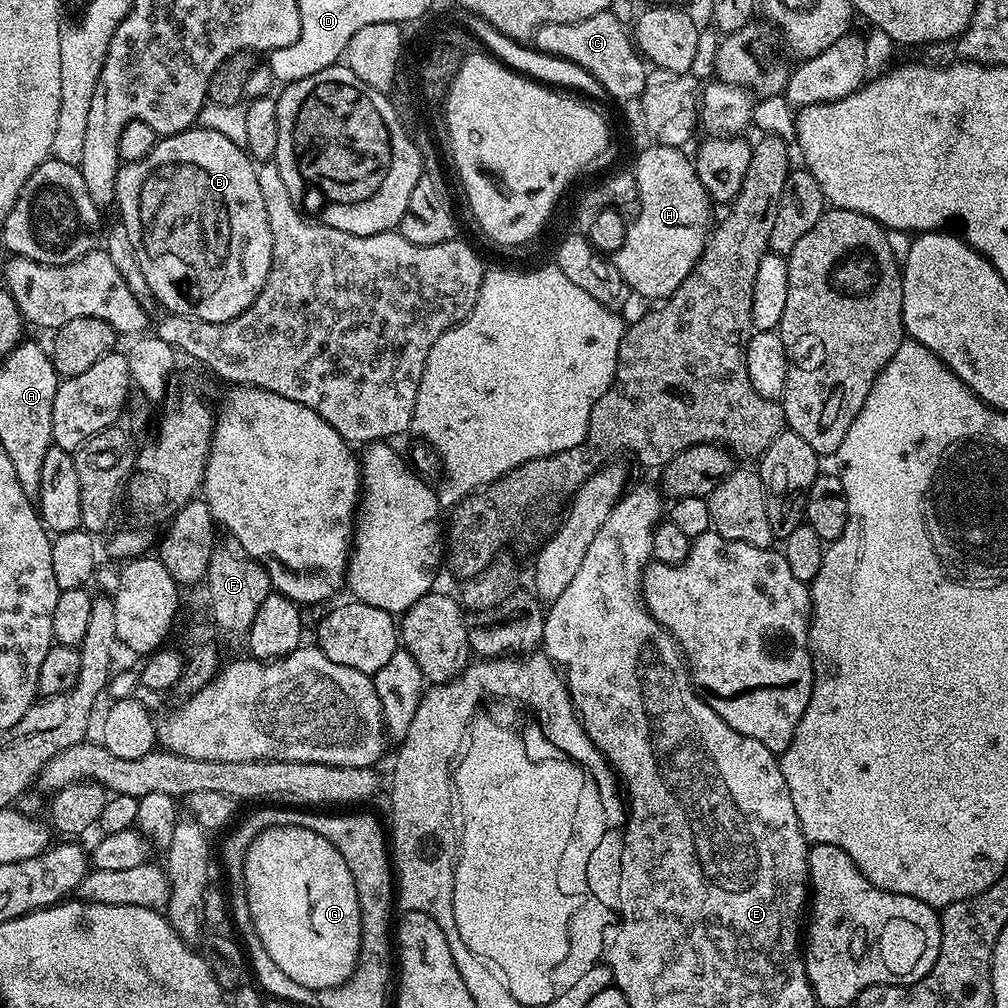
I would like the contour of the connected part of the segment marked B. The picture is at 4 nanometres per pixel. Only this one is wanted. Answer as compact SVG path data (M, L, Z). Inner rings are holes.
M201 126L187 128L173 136L157 139L156 145L143 158L135 162L121 163L116 172L115 207L120 207L119 223L126 226L126 234L130 234L130 243L134 246L134 254L138 254L138 266L142 266L142 275L146 277L146 286L150 286L155 303L160 303L164 310L178 316L193 316L195 320L221 324L227 320L238 318L258 298L272 265L272 235L270 222L266 222L266 202L262 202L262 190L256 177L257 165L243 147L235 145L218 130Z

